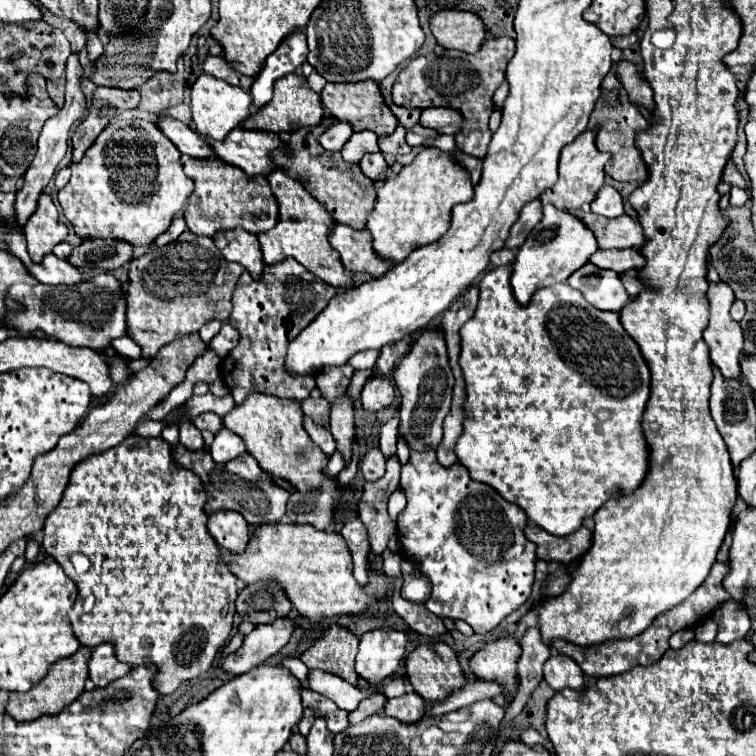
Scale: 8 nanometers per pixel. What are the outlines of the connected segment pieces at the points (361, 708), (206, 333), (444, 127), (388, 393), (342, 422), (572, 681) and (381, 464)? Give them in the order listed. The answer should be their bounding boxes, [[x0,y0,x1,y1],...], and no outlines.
[[350,692,388,724],[200,320,222,344],[420,108,462,134],[360,376,394,412],[330,396,354,462],[544,654,584,690],[360,446,386,482]]

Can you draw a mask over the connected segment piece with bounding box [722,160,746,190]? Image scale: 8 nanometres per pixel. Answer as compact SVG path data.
M728 160L726 168L724 168L724 172L722 172L722 182L728 182L728 184L732 184L732 186L738 186L738 188L746 190L746 180L744 180L744 178L740 176L740 172L736 170L734 160Z

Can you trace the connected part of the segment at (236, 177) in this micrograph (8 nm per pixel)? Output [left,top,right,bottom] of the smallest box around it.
[184,158,278,236]

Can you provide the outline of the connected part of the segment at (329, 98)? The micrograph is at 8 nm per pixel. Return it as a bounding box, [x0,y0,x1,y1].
[320,80,398,136]

